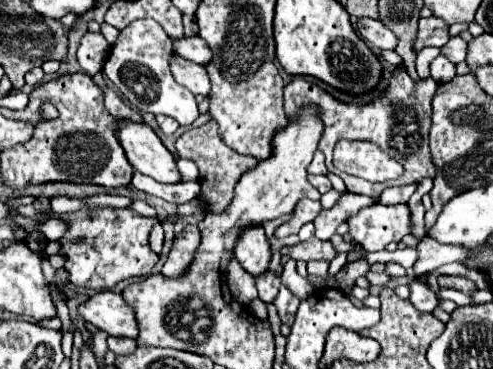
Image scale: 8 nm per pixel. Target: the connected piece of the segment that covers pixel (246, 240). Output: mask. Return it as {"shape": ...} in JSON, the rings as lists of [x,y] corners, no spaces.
{"shape":[[[247,224],[247,228],[239,232],[239,240],[235,242],[235,258],[253,276],[267,270],[267,264],[271,260],[271,250],[263,226]]]}

